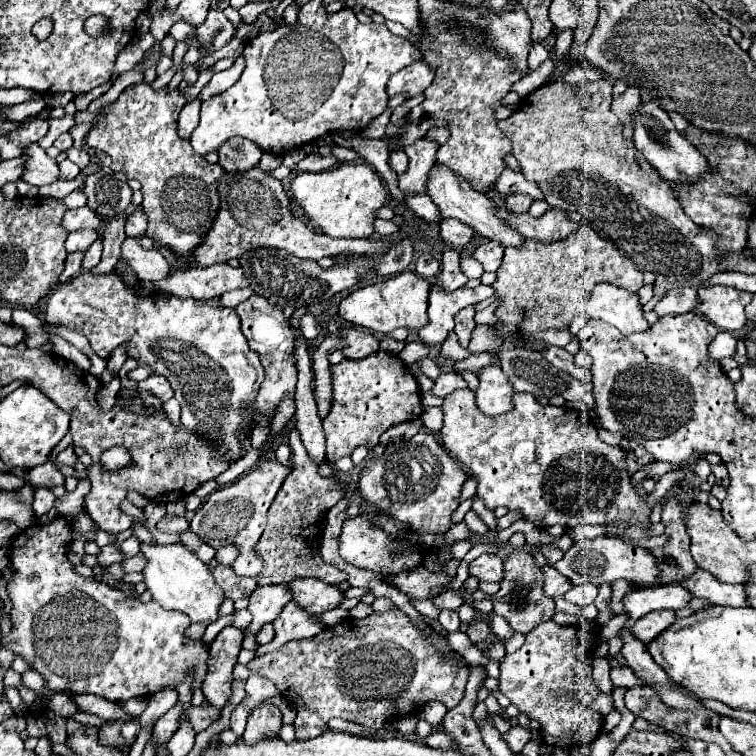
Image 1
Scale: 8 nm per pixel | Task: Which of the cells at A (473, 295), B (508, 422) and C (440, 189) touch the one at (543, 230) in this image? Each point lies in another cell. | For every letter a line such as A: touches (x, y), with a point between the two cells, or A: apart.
A: apart
B: apart
C: touches (503, 218)

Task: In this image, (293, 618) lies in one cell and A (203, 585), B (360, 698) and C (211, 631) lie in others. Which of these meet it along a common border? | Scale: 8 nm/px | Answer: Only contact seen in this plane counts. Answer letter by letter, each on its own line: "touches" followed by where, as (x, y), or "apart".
A: apart
B: touches (289, 641)
C: apart

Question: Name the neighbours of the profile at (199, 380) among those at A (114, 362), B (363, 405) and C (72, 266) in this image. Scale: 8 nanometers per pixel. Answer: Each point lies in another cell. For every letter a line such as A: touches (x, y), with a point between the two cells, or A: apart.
A: touches (118, 347)
B: apart
C: touches (69, 279)

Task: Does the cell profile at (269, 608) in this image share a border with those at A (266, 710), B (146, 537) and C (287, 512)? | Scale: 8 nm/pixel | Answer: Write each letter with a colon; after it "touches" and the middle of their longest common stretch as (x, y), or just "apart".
A: apart
B: apart
C: touches (265, 585)

